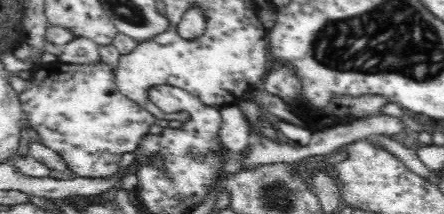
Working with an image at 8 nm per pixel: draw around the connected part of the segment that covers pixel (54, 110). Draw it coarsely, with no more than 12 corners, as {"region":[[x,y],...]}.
{"region":[[47,65],[20,104],[41,143],[111,180],[158,119],[107,65]]}

